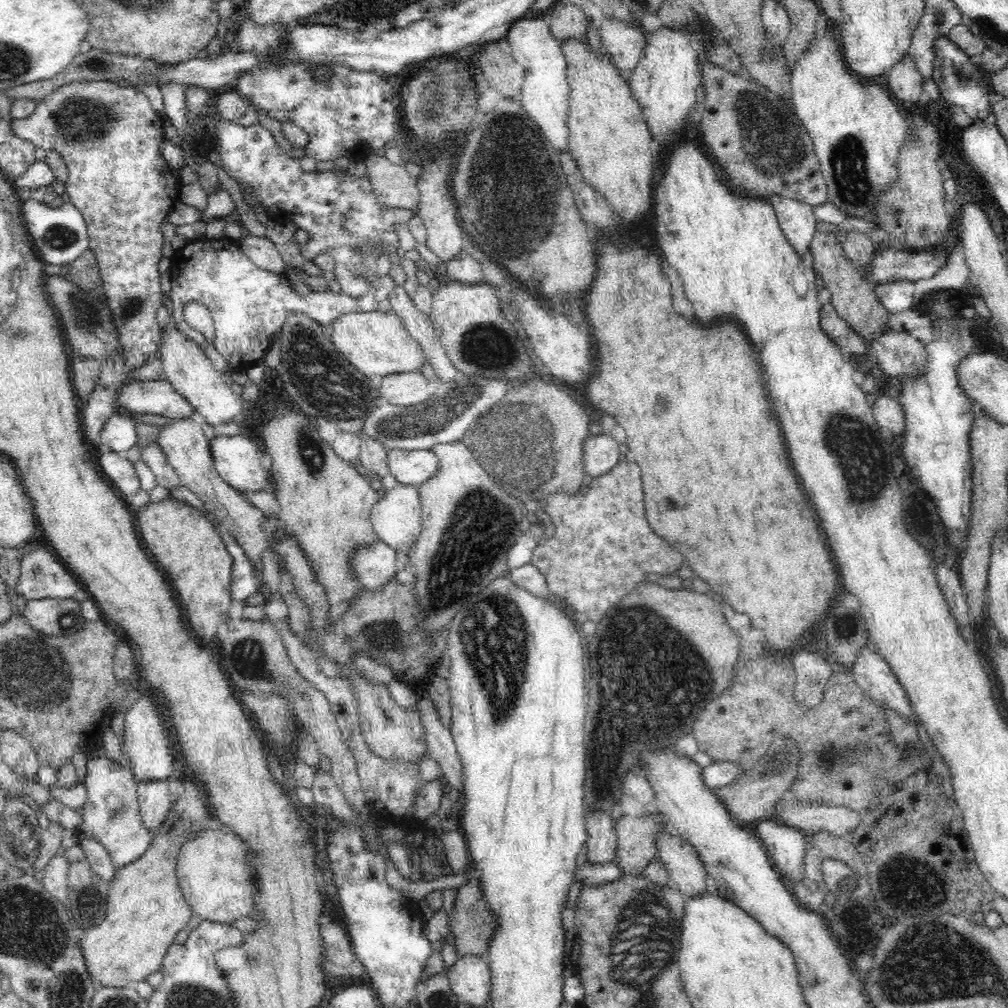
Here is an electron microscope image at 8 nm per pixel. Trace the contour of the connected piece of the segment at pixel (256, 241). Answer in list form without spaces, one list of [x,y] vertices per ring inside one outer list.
[[[253,235],[241,237],[238,240],[238,245],[256,266],[276,271],[280,275],[285,271],[285,262],[282,260],[274,243],[268,237],[256,237]]]

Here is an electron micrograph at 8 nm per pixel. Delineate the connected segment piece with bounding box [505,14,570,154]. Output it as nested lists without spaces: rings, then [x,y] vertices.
[[[549,14],[524,16],[510,26],[505,38],[511,47],[511,54],[524,69],[523,86],[519,95],[523,109],[529,114],[544,136],[560,154],[569,151],[568,127],[566,116],[569,106],[569,83],[567,78],[567,62],[561,43],[558,43],[550,31]]]

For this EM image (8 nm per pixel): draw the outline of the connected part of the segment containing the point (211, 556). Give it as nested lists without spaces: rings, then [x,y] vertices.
[[[172,498],[150,504],[137,513],[137,531],[148,552],[164,567],[177,597],[184,608],[184,618],[202,640],[215,640],[217,630],[226,622],[226,612],[233,601],[229,596],[233,559],[224,545],[223,536],[200,509],[176,502]]]

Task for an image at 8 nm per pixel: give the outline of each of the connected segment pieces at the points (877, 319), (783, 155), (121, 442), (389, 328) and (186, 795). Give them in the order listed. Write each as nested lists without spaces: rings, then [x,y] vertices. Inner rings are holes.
[[[813,232],[809,257],[814,262],[813,269],[821,281],[822,289],[830,293],[830,302],[836,313],[846,319],[866,339],[867,346],[870,346],[870,342],[878,334],[882,334],[889,324],[889,313],[875,295],[875,288],[878,284],[863,276],[860,267],[852,263],[845,254],[842,241],[838,240],[838,236],[832,232]]]
[[[701,60],[699,66],[702,66],[700,72],[706,100],[703,119],[698,128],[702,133],[702,141],[708,147],[709,156],[726,170],[730,187],[740,193],[762,195],[768,199],[777,194],[812,207],[824,204],[827,201],[827,184],[816,157],[815,146],[806,127],[798,120],[793,103],[788,103],[784,96],[773,94],[749,77],[738,76],[713,63],[703,64]]]
[[[125,411],[114,413],[104,423],[98,440],[109,446],[112,452],[125,453],[130,450],[137,443],[133,415]]]
[[[395,311],[382,314],[382,312],[351,312],[332,321],[329,325],[331,334],[331,343],[342,356],[359,370],[364,376],[386,376],[396,373],[411,373],[414,371],[421,372],[422,364],[428,361],[426,351],[422,349],[419,342],[412,338],[409,332],[402,326],[402,318]]]
[[[188,778],[182,781],[184,791],[173,801],[165,821],[154,831],[148,850],[136,860],[118,867],[112,882],[108,883],[104,918],[79,933],[85,968],[99,987],[130,987],[161,970],[165,951],[190,920],[191,908],[176,878],[177,852],[189,833],[215,818],[196,782]]]

